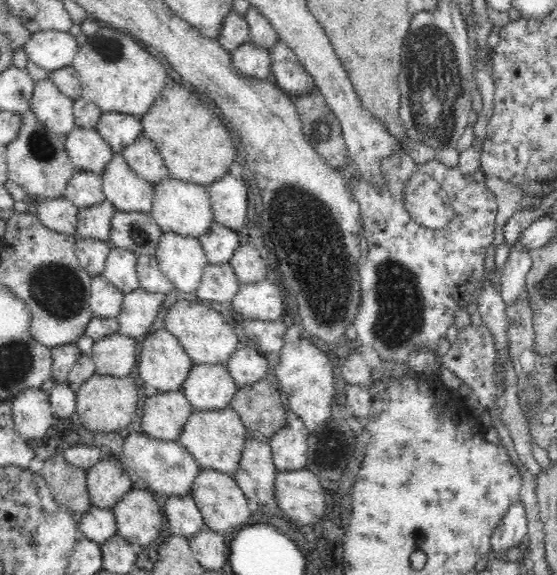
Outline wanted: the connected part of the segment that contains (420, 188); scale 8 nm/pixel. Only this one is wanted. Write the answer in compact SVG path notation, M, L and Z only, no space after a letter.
M422 170L404 183L402 199L414 223L433 230L446 229L455 215L446 190Z

